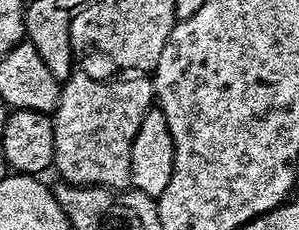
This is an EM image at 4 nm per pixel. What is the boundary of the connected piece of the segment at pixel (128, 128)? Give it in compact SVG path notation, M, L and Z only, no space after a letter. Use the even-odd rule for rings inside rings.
M71 74L61 84L58 106L52 112L54 121L54 161L53 170L62 174L65 182L76 187L109 187L115 191L125 191L130 187L130 162L132 161L132 141L136 129L146 112L155 102L154 84L146 77L122 77L115 83L105 83L90 75Z

